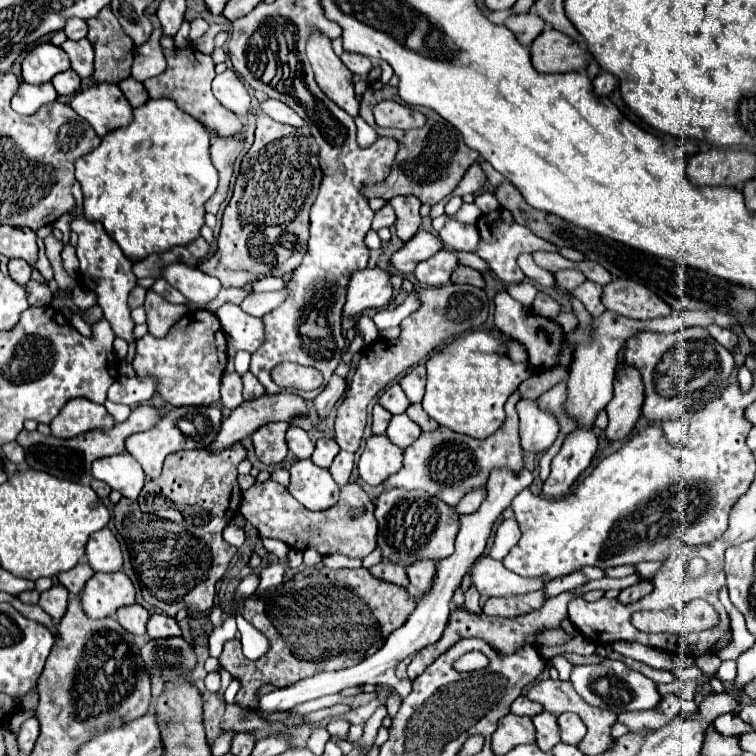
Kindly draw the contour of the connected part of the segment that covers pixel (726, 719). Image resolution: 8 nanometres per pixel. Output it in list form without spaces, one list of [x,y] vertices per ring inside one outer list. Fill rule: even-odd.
[[[728,713],[724,717],[718,717],[716,723],[714,723],[714,729],[720,733],[720,735],[740,735],[740,733],[746,733],[746,731],[752,731],[752,727],[748,727],[746,723],[740,721],[740,717],[736,717],[734,713]]]

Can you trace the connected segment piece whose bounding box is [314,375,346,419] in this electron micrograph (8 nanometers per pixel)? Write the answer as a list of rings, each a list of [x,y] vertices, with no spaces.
[[[332,375],[330,383],[326,385],[326,389],[314,399],[314,407],[316,407],[320,419],[328,417],[328,413],[332,411],[332,407],[342,399],[344,391],[346,391],[346,379],[338,377],[338,375]]]

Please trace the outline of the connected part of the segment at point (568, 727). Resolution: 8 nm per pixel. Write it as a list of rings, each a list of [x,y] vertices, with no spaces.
[[[562,713],[558,717],[558,725],[560,725],[560,737],[564,743],[578,745],[586,735],[586,725],[574,713]]]

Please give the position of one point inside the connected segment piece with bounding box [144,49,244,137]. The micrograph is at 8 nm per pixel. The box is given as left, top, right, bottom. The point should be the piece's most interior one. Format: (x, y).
(187, 79)

